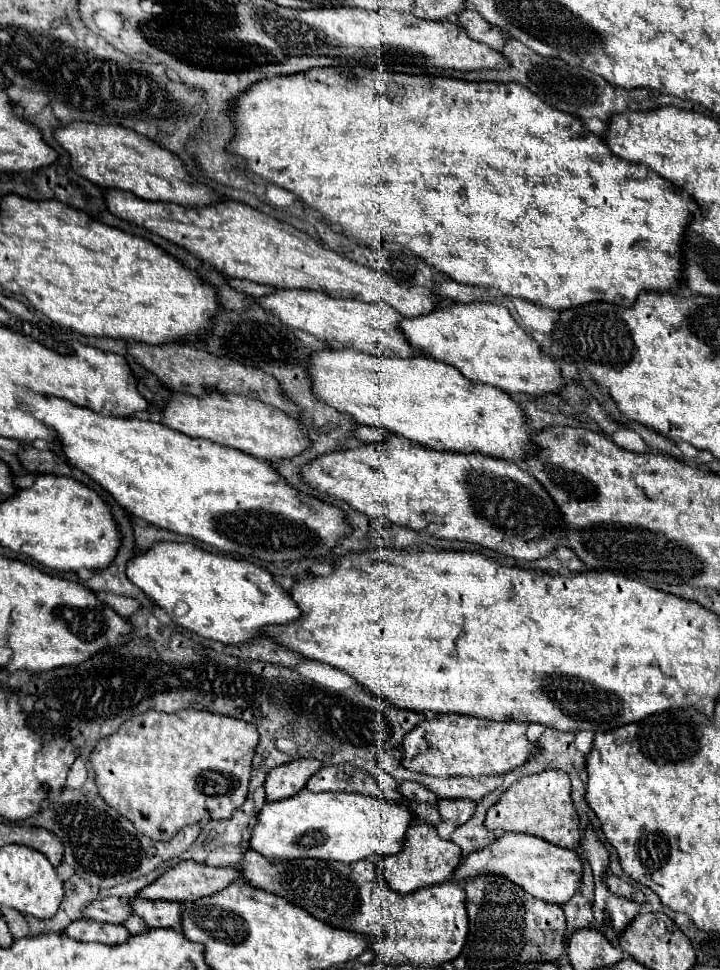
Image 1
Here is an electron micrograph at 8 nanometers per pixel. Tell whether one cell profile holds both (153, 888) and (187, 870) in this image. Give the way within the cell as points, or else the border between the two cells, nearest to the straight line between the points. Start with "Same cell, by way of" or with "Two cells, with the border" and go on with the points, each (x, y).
Same cell, by way of (172, 886)

